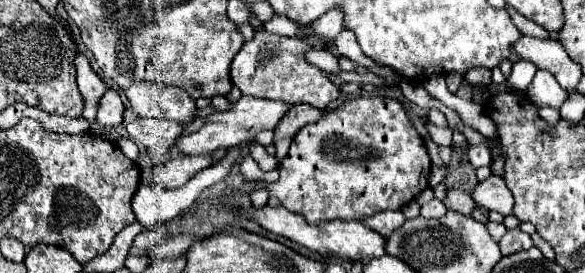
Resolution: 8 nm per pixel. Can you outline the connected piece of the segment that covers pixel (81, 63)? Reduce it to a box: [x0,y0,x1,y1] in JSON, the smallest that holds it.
[75,49,109,123]

